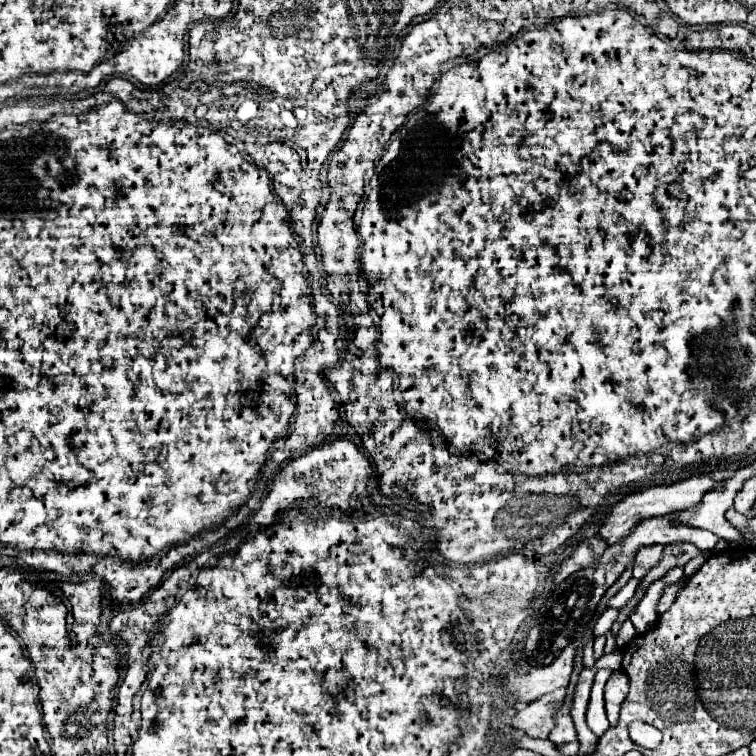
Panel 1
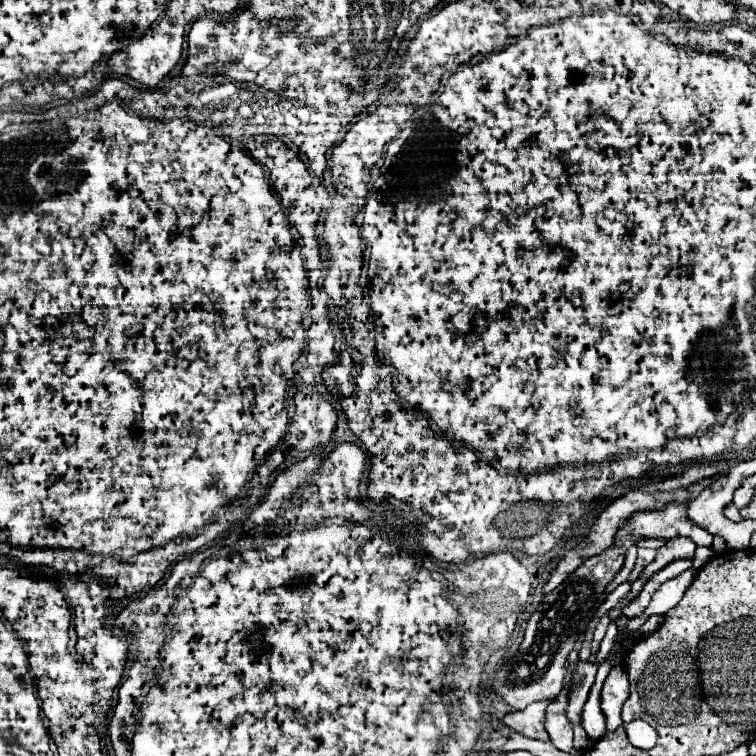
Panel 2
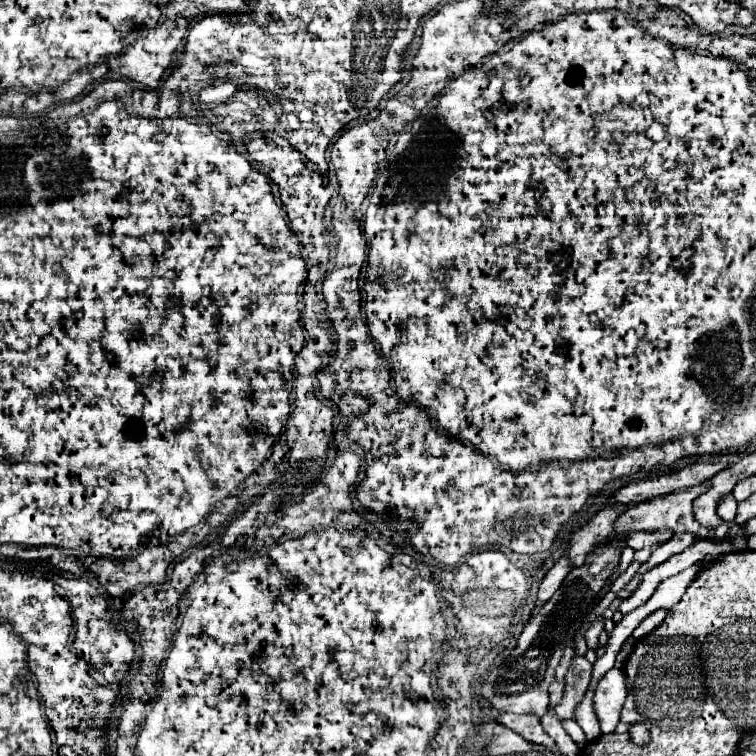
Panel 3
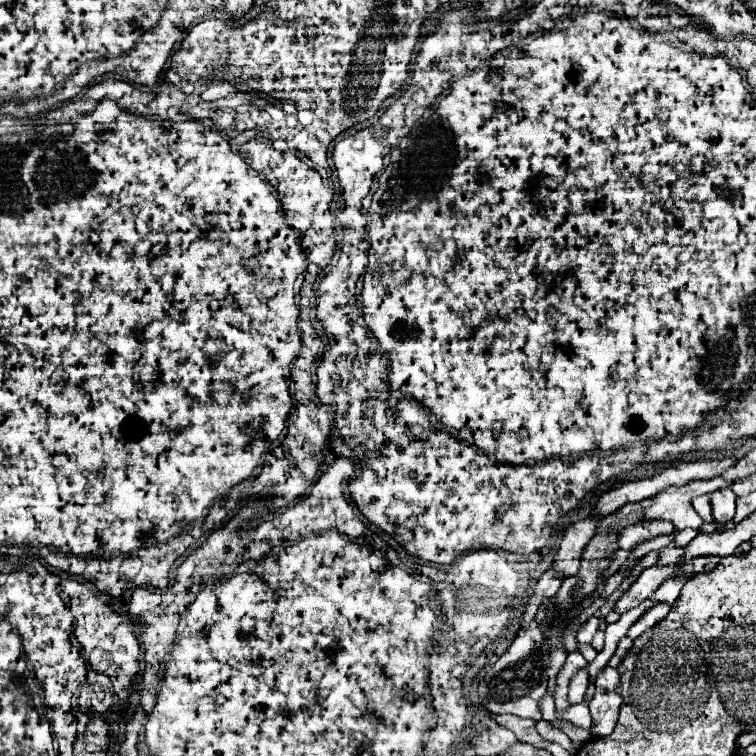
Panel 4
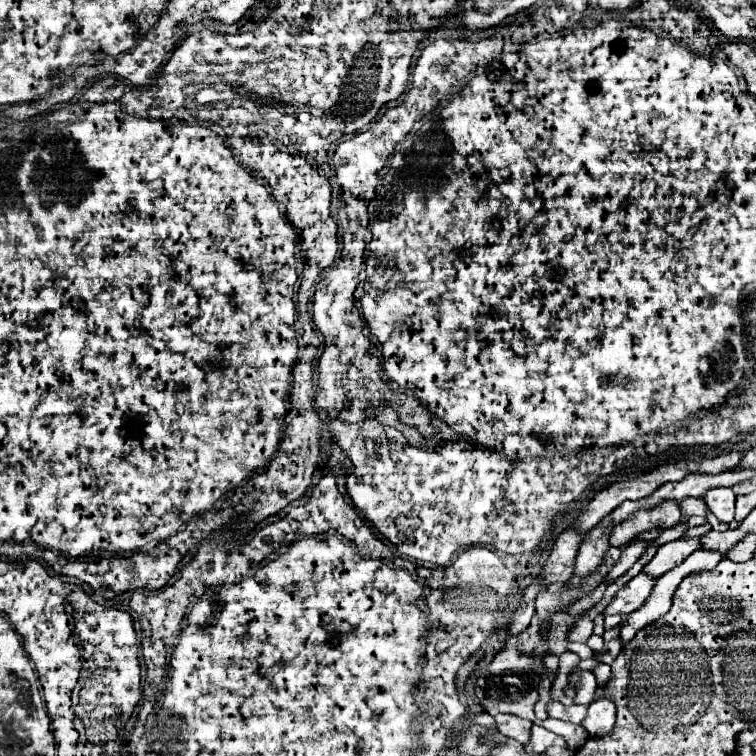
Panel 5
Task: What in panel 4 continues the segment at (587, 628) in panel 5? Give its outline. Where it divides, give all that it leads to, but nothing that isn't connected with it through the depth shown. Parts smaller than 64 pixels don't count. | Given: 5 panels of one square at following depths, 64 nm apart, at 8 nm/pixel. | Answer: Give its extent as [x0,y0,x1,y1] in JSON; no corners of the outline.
[576,618,598,644]

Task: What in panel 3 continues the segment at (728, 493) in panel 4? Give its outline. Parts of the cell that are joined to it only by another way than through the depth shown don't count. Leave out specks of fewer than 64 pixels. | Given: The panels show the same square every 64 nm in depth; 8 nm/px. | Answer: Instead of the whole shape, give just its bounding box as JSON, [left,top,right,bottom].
[718,494,736,522]

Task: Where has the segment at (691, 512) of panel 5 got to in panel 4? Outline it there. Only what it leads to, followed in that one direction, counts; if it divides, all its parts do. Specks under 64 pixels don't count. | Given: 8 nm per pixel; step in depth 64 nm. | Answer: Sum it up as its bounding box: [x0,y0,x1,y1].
[692,496,714,522]

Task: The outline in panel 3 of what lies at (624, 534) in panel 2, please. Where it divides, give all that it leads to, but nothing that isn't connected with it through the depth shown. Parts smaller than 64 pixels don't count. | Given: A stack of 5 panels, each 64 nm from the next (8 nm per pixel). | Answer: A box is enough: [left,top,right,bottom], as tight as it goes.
[612,482,710,546]

